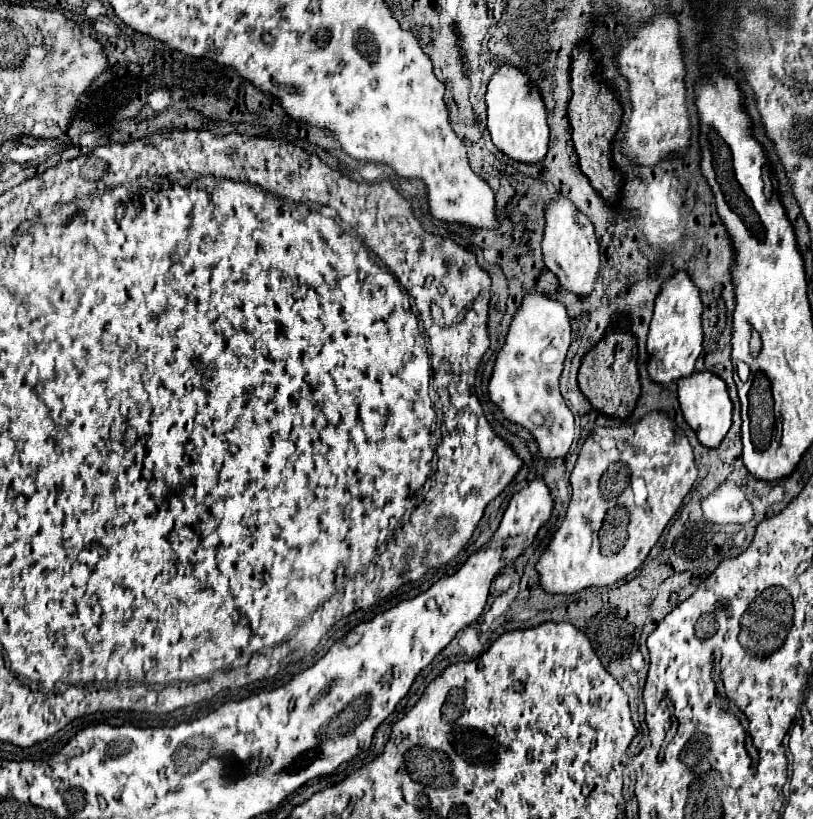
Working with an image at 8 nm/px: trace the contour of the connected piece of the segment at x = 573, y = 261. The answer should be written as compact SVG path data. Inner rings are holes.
M559 196L545 206L545 230L543 230L543 260L545 266L559 278L561 286L569 292L585 296L593 290L599 270L599 244L593 224L575 210L575 204L567 196Z

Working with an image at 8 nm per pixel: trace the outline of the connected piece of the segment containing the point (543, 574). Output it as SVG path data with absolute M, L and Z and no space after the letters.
M651 412L635 424L591 430L571 472L573 496L567 516L537 562L541 584L609 586L637 570L695 480L693 448L683 430L663 412Z

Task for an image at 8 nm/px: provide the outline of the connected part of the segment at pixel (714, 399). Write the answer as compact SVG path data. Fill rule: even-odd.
M709 370L693 372L691 376L681 378L677 382L677 392L679 392L679 404L683 410L685 422L693 428L699 442L707 448L717 448L721 440L725 438L727 430L731 428L731 408L733 406L731 406L725 382Z

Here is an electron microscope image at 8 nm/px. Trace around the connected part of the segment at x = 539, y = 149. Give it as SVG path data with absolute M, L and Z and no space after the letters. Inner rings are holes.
M509 64L499 66L487 84L485 104L487 104L487 130L491 134L493 144L501 152L505 152L517 162L527 164L545 158L549 146L549 126L545 106L539 90L535 90L535 84L527 76L523 76L523 70Z

